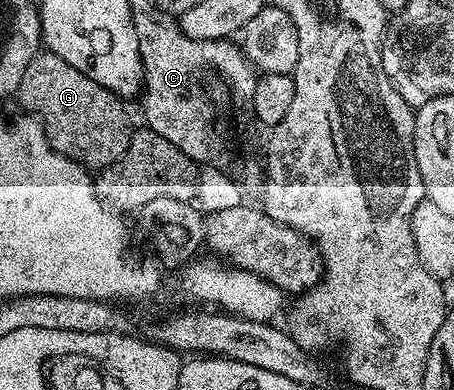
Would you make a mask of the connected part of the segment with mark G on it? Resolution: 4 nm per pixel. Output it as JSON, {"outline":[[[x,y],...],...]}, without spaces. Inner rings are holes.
{"outline":[[[50,53],[36,55],[29,69],[25,69],[25,77],[21,77],[18,99],[18,106],[43,124],[51,148],[88,169],[107,167],[129,149],[133,124],[123,104],[126,102],[97,85],[93,77],[85,77],[81,69],[73,69],[69,61],[61,61],[61,57]]]}

